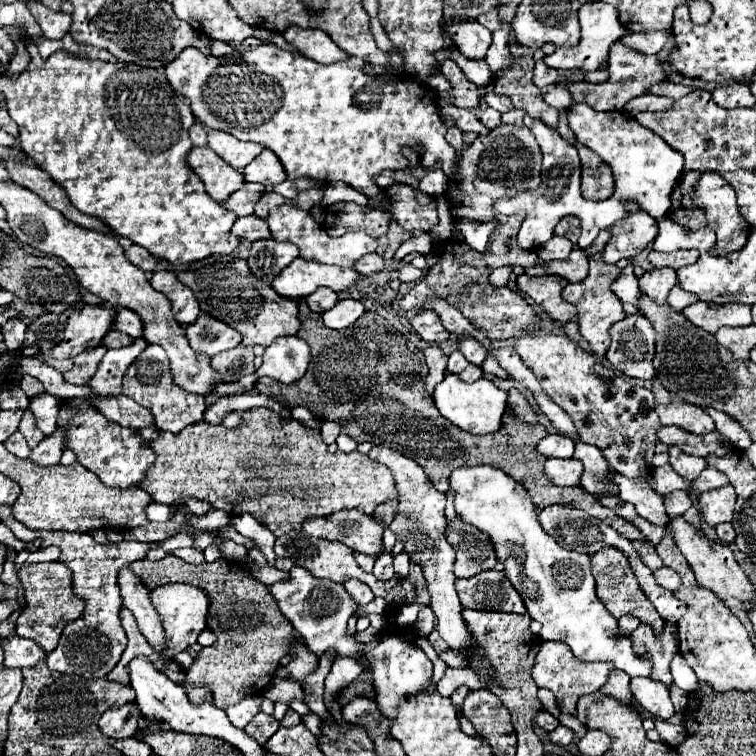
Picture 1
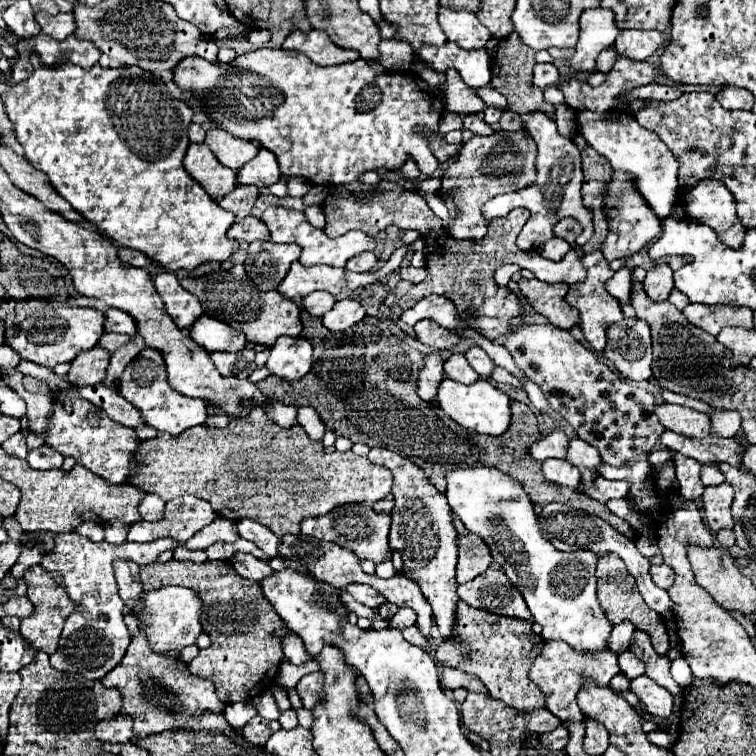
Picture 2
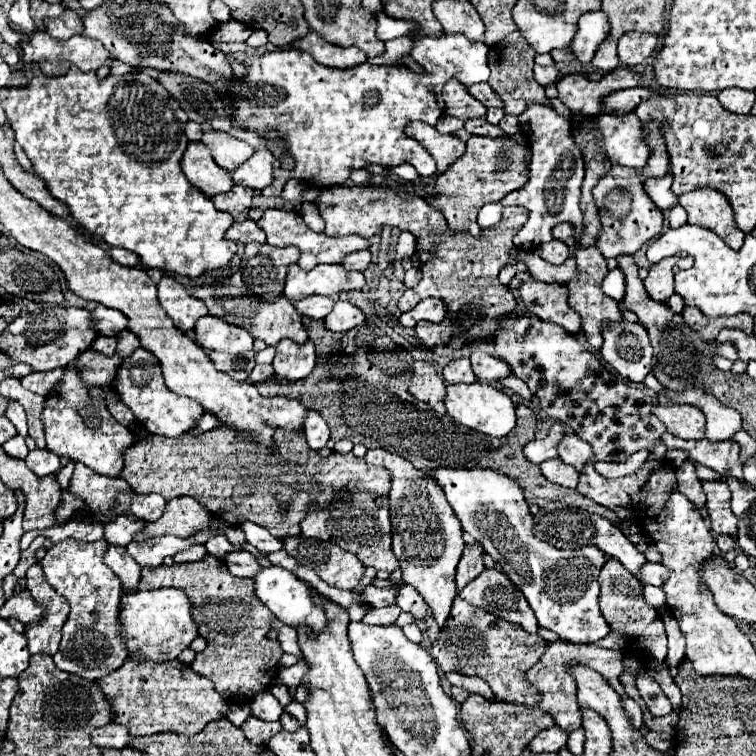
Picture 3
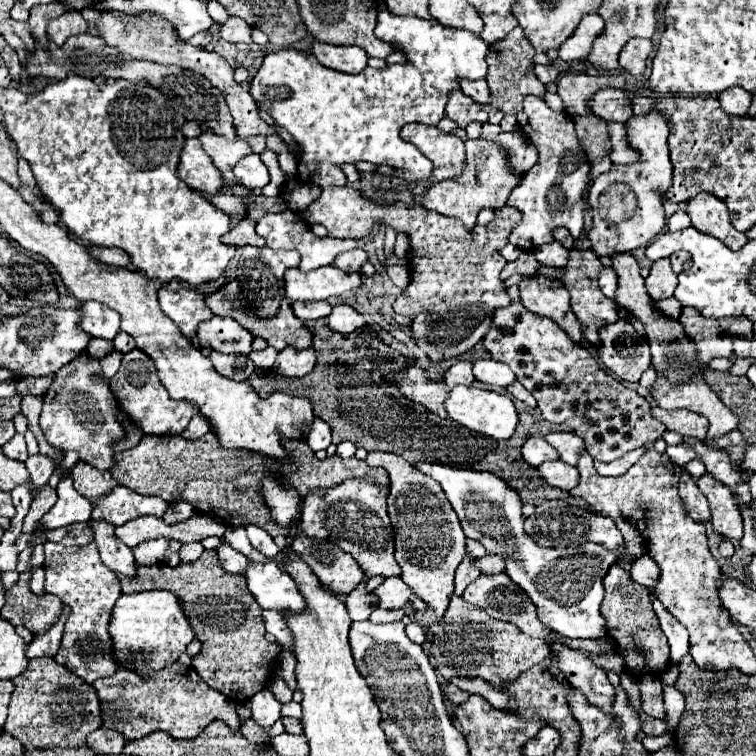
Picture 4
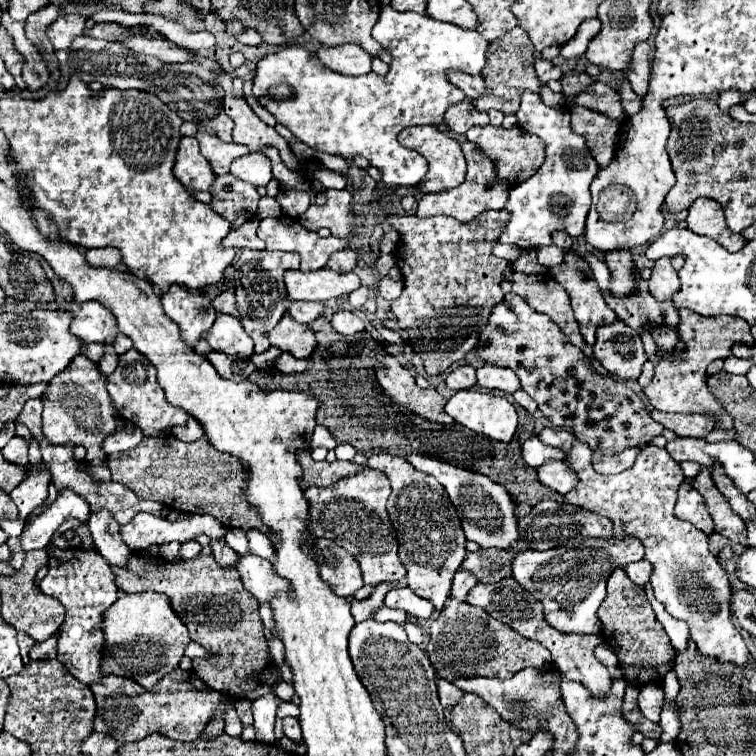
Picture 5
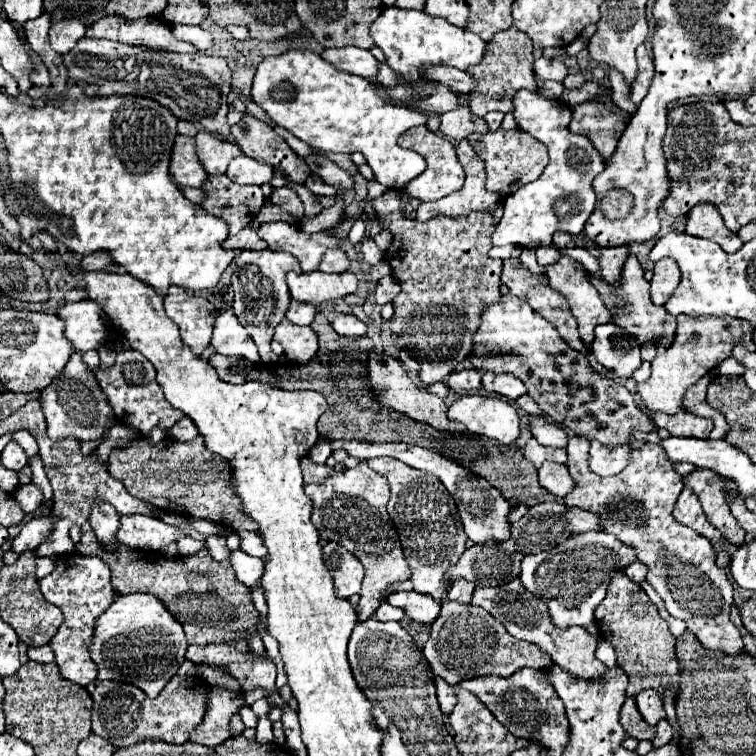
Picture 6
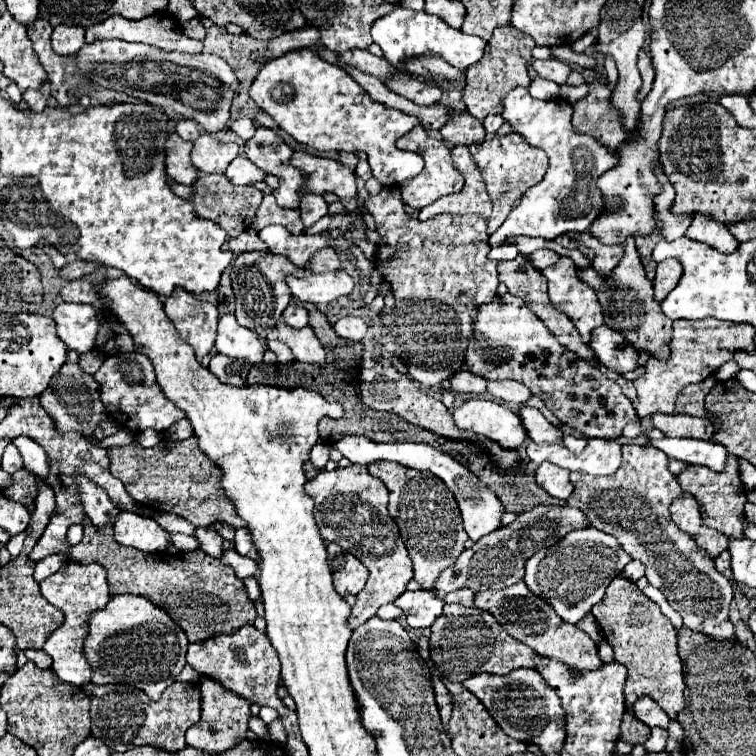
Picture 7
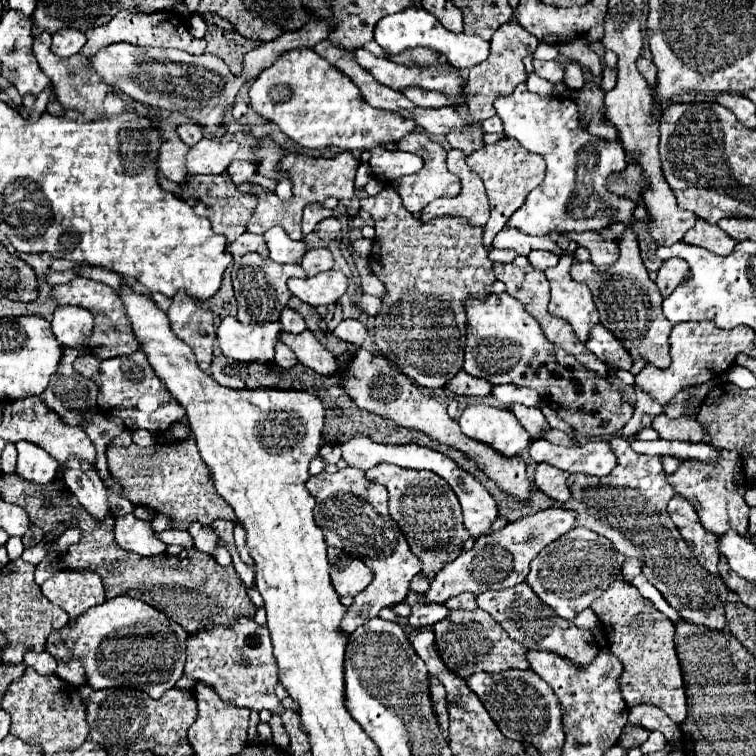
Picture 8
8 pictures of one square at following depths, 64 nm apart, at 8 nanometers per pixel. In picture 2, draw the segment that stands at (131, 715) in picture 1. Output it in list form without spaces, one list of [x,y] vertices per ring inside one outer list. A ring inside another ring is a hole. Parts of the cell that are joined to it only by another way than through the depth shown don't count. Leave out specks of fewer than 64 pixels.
[[[116,714],[96,724],[94,732],[100,742],[128,742],[132,740],[134,718],[130,714]]]

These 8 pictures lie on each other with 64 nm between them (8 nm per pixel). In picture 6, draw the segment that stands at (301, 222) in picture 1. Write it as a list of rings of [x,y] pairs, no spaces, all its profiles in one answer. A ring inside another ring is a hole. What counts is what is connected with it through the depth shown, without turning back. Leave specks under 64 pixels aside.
[[[266,222],[258,228],[258,236],[268,242],[270,250],[290,252],[298,258],[302,272],[318,270],[324,254],[340,248],[342,240],[326,234],[306,234],[300,226],[288,222]]]

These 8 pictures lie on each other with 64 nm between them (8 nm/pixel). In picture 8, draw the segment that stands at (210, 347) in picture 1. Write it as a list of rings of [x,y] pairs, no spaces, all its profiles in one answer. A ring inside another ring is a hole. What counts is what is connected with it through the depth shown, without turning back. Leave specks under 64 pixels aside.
[[[226,316],[218,326],[218,346],[224,356],[240,362],[272,362],[274,344],[282,326],[272,322],[266,326],[242,326],[236,318]]]

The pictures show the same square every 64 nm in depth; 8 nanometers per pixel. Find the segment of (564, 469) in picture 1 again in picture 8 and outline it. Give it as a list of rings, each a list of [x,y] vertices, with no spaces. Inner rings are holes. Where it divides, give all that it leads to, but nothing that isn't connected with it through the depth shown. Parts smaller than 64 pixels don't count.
[[[538,464],[534,478],[536,478],[534,480],[536,482],[536,488],[542,490],[552,500],[566,502],[570,498],[570,488],[566,484],[568,472],[560,470],[556,466],[550,466],[550,464]]]

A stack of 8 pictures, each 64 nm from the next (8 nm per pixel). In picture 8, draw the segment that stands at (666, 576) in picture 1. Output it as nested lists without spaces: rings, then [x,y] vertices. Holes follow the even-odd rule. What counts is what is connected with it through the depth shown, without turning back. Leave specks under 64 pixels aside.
[[[628,558],[626,564],[622,566],[622,578],[626,582],[632,582],[638,574],[642,574],[642,566],[640,566],[640,560],[634,560],[634,558]]]

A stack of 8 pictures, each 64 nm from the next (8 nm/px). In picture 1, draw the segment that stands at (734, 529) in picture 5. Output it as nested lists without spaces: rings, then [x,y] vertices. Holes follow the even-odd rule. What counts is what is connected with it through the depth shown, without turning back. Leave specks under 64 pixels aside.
[[[730,484],[698,496],[698,508],[710,526],[730,522],[734,514],[734,504],[736,504],[736,492],[732,490]]]

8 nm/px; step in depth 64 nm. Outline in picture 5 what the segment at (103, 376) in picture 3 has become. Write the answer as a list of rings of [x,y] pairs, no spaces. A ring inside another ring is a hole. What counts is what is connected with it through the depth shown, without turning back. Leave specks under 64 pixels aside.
[[[110,346],[108,348],[108,352],[106,352],[106,356],[102,358],[102,372],[108,376],[108,374],[112,374],[114,370],[116,370],[116,366],[118,366],[118,354],[116,352],[112,352],[114,348]]]

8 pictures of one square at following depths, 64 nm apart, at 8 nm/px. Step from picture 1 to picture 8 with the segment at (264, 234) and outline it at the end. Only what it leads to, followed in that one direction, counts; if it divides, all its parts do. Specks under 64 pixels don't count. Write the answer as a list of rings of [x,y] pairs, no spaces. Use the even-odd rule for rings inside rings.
[[[244,232],[240,238],[236,238],[232,244],[228,244],[226,250],[232,256],[244,256],[248,252],[258,252],[264,258],[268,256],[268,248],[266,248],[264,238],[258,236],[258,234],[252,234],[252,232]]]

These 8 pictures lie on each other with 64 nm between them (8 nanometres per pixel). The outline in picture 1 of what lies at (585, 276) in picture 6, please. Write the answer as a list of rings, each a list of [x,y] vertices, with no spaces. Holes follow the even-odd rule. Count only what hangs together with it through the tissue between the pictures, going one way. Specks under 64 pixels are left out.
[[[596,252],[590,256],[590,270],[588,270],[588,276],[582,280],[582,282],[576,282],[576,284],[568,284],[564,290],[562,290],[562,298],[566,302],[572,302],[576,308],[578,308],[578,328],[580,328],[580,334],[584,336],[584,340],[590,344],[592,352],[602,360],[608,352],[608,346],[610,346],[610,328],[612,324],[620,322],[626,314],[622,310],[622,302],[620,298],[612,292],[612,282],[620,276],[620,268],[618,266],[610,266],[602,260],[602,252]]]

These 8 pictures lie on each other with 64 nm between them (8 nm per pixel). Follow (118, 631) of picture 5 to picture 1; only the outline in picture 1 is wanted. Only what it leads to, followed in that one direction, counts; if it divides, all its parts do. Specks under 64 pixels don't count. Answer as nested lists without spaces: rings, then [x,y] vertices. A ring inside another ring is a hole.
[[[164,584],[158,586],[150,592],[152,604],[156,606],[162,626],[168,638],[168,656],[174,658],[178,652],[184,652],[188,646],[192,646],[198,638],[198,634],[206,628],[206,618],[208,618],[208,608],[210,608],[210,598],[208,594],[192,584]]]

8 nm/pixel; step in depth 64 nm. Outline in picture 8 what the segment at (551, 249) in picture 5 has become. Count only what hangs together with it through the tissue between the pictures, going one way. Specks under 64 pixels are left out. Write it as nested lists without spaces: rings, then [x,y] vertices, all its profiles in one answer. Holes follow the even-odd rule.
[[[532,250],[528,254],[528,260],[530,264],[536,268],[536,270],[546,270],[550,266],[556,266],[558,264],[558,256],[554,252],[546,252],[546,250]]]

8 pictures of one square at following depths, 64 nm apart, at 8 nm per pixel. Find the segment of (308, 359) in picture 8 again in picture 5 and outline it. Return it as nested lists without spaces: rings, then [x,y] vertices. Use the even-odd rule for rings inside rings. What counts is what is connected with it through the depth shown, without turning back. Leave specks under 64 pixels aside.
[[[288,312],[270,332],[266,332],[266,338],[270,340],[270,346],[280,348],[282,352],[290,352],[296,358],[310,356],[316,346],[314,332],[306,324],[300,324],[294,318],[290,318]]]

